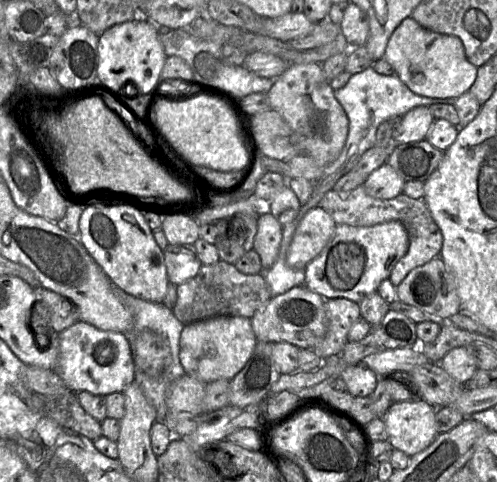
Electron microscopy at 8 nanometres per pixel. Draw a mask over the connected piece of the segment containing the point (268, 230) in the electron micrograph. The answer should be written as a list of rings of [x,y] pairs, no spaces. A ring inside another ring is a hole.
[[[264,212],[258,216],[258,230],[253,249],[260,256],[263,270],[270,269],[276,262],[282,237],[283,226],[271,212]]]

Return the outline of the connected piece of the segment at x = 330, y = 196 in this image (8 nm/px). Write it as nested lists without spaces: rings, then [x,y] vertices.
[[[360,185],[350,192],[337,192],[333,189],[328,191],[320,201],[319,207],[325,210],[337,225],[364,227],[388,221],[398,221],[403,224],[408,234],[409,246],[406,254],[395,264],[388,278],[395,288],[412,269],[440,255],[443,236],[423,199],[413,199],[403,193],[392,199],[377,199],[371,197],[364,186]]]

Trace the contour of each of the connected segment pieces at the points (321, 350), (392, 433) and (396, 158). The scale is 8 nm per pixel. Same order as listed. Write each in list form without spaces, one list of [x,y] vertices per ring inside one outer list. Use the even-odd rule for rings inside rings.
[[[348,299],[325,300],[325,308],[327,329],[322,340],[312,348],[323,361],[341,353],[352,324],[361,317],[358,303]]]
[[[422,399],[393,402],[382,417],[387,441],[410,457],[423,451],[439,434],[436,410]]]
[[[427,139],[396,145],[386,163],[404,181],[425,182],[438,168],[444,152],[434,147]]]

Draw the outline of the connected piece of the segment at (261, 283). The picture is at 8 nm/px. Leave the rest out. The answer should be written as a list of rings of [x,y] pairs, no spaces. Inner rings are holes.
[[[218,261],[212,265],[202,265],[190,280],[177,285],[177,301],[172,311],[182,324],[228,315],[251,320],[254,314],[272,298],[264,275],[246,275],[234,264]]]

